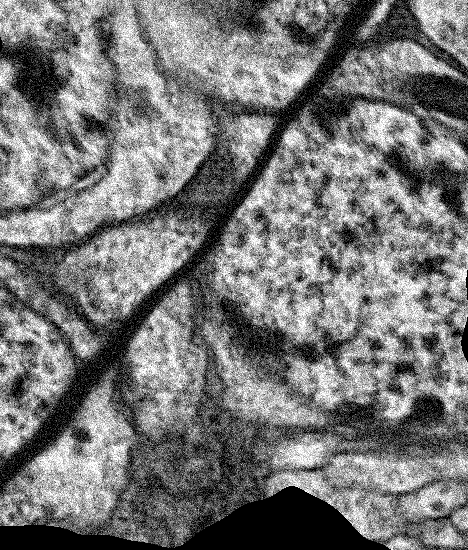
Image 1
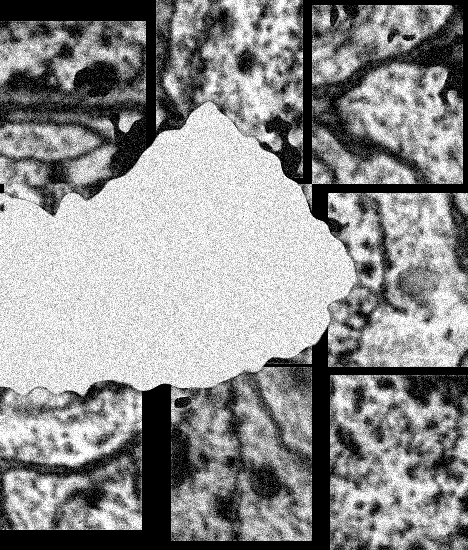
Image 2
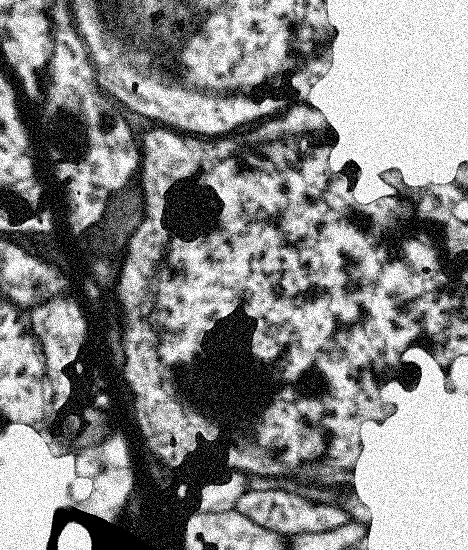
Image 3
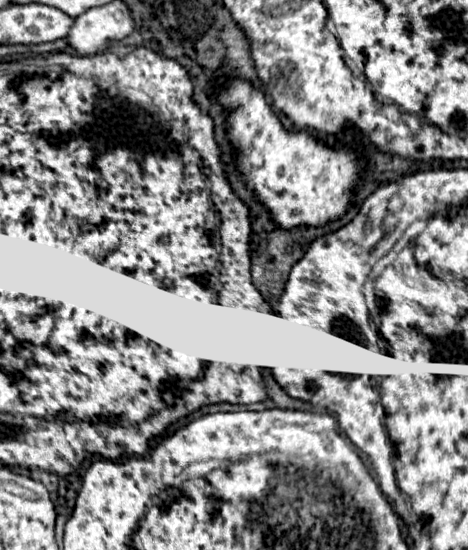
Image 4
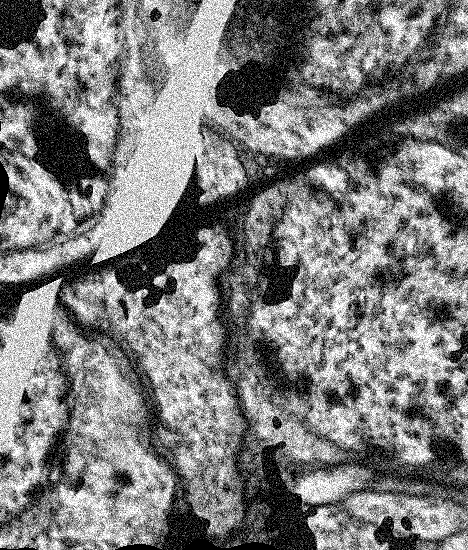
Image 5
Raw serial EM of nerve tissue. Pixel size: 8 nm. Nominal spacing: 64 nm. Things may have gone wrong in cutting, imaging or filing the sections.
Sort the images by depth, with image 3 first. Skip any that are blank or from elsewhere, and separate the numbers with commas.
3, 4, 2, 1, 5

